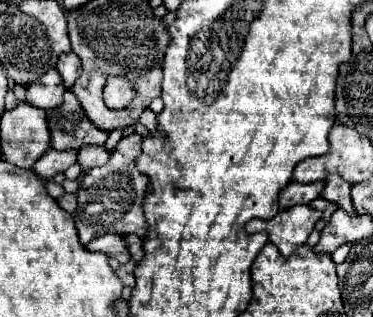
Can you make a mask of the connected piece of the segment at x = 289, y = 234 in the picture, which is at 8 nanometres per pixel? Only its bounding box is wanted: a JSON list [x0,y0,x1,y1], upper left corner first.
[245,206,321,256]

